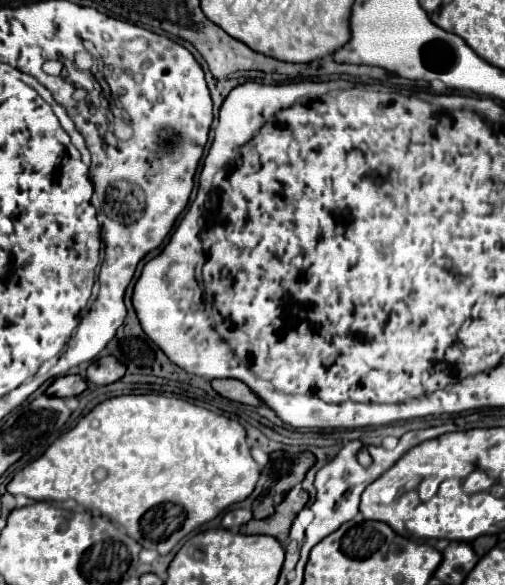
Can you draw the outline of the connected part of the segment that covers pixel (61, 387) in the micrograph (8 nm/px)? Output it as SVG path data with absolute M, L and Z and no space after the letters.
M65 375L65 377L59 377L51 383L51 387L47 389L47 395L53 395L53 397L73 397L73 395L79 395L87 389L87 381L83 375Z

